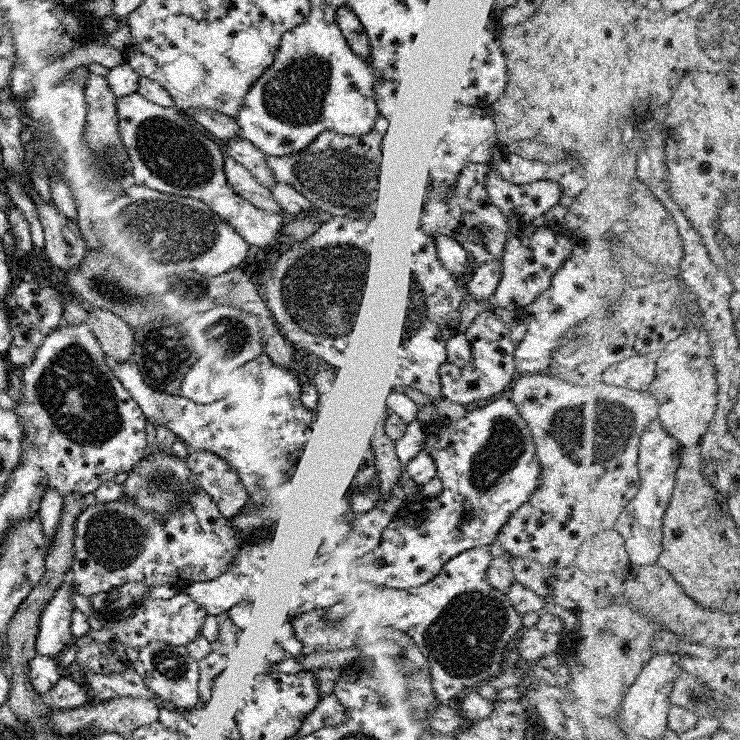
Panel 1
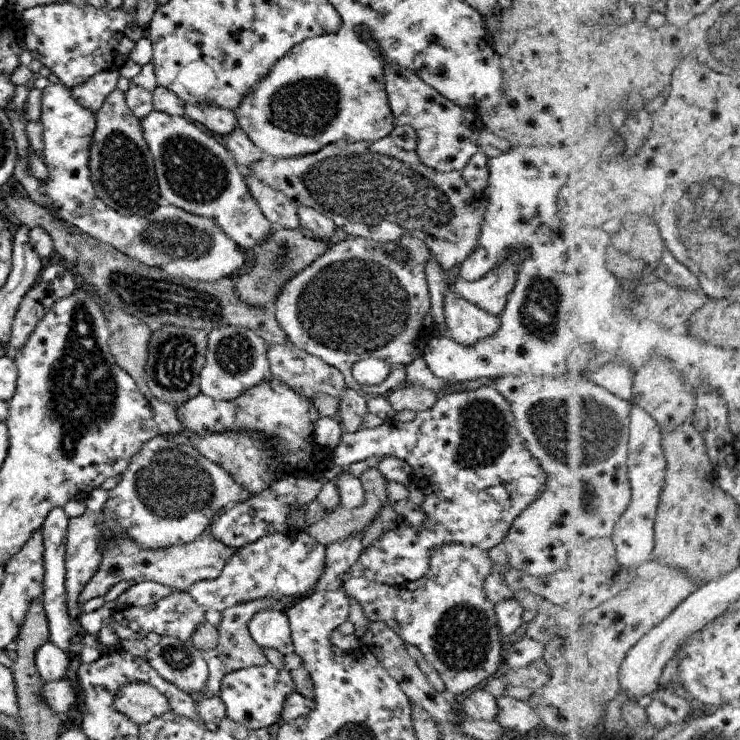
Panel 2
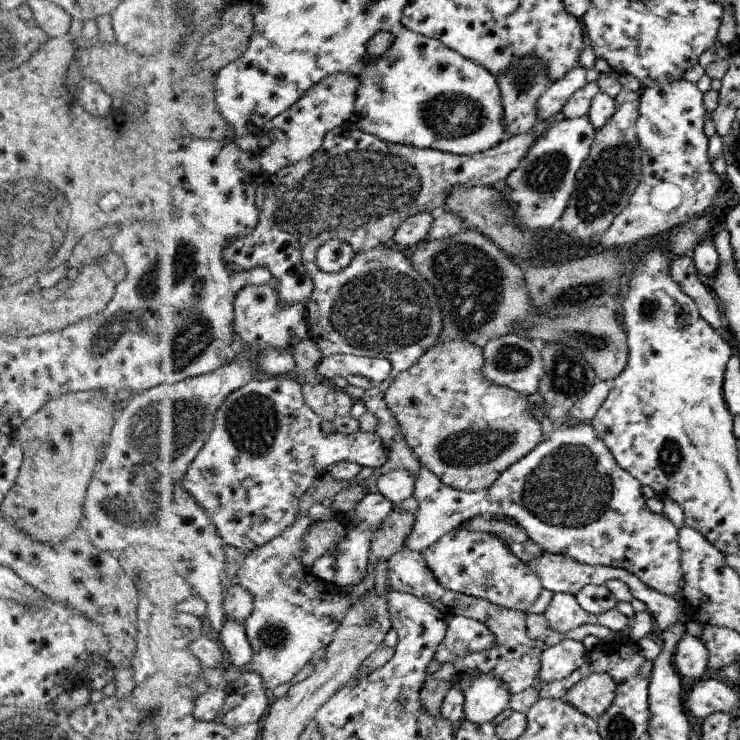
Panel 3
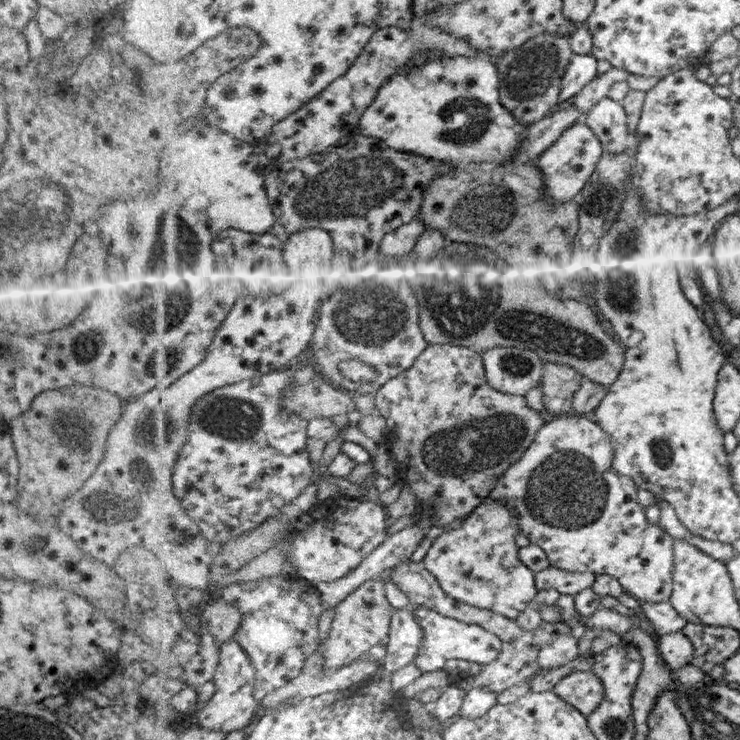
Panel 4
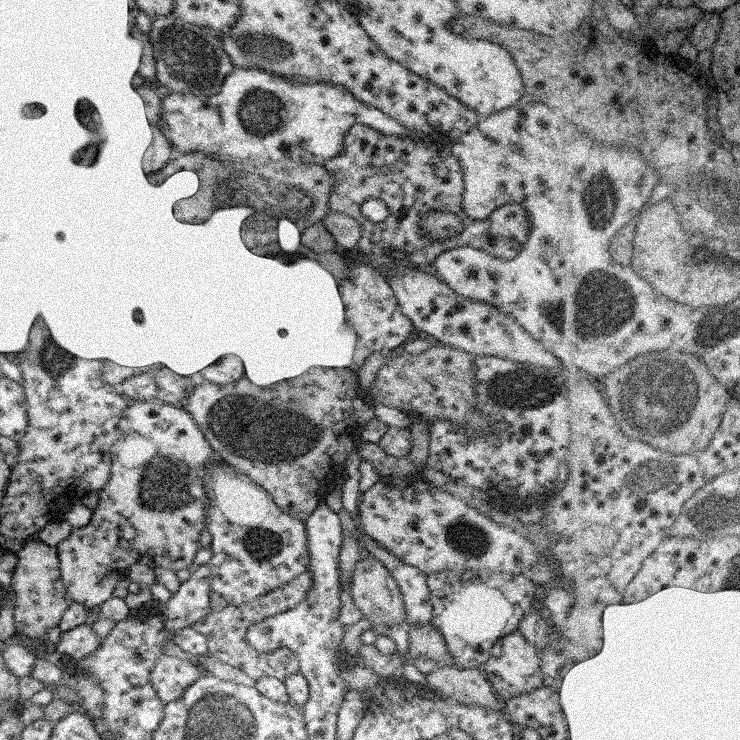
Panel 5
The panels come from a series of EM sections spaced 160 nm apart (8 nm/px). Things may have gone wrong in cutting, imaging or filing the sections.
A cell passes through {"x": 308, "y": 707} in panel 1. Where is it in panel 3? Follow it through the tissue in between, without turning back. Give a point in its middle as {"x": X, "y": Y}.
{"x": 485, "y": 697}

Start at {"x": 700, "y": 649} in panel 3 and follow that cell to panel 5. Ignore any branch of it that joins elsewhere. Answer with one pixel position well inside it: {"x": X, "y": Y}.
{"x": 80, "y": 642}

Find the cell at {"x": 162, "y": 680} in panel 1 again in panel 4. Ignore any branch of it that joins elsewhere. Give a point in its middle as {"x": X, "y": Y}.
{"x": 565, "y": 650}

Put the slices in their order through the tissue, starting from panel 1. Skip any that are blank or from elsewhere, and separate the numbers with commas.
1, 2, 3, 4, 5

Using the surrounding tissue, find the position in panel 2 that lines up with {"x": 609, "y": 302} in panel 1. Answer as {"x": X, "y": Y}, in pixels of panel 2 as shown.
{"x": 585, "y": 299}

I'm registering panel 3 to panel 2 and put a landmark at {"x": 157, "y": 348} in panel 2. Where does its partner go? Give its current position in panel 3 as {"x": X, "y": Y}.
{"x": 582, "y": 348}

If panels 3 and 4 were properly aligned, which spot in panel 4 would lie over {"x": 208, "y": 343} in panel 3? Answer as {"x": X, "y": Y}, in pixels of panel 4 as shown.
{"x": 203, "y": 344}

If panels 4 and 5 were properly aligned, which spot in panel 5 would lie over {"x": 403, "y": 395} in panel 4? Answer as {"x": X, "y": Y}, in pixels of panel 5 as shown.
{"x": 329, "y": 380}

